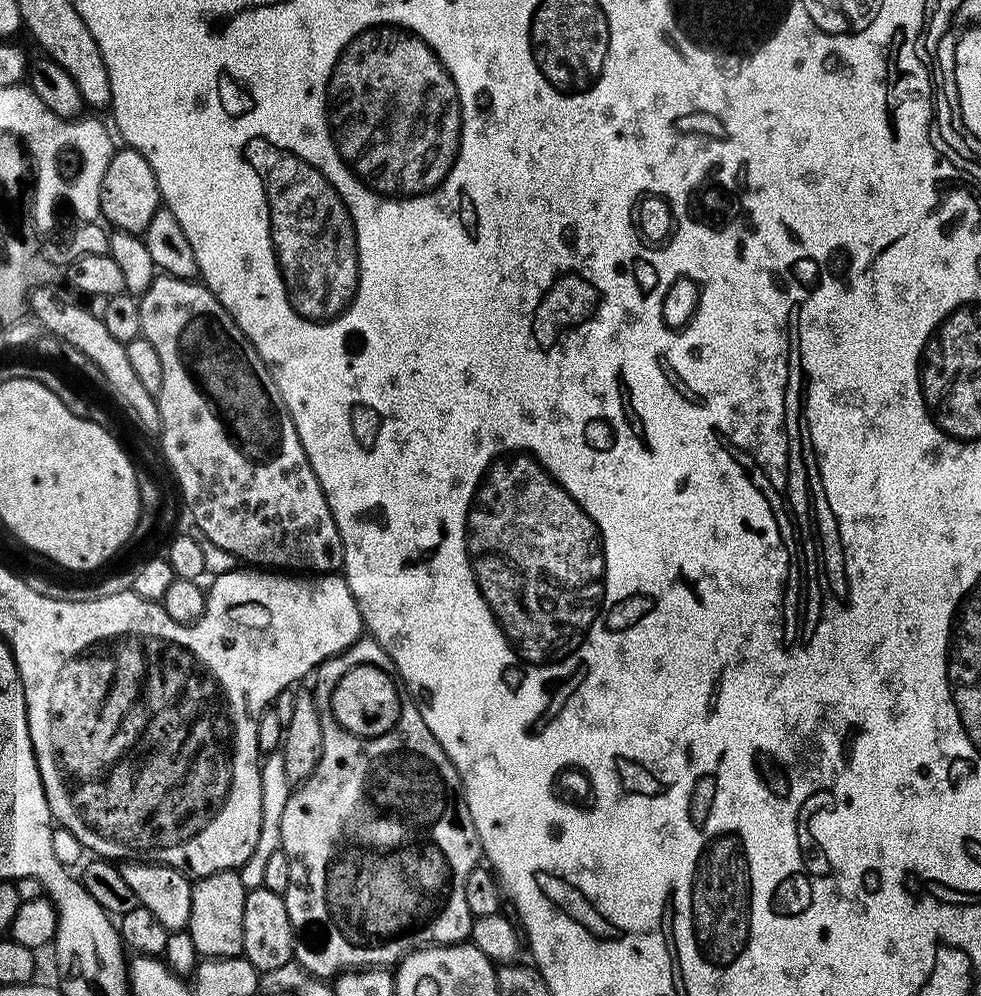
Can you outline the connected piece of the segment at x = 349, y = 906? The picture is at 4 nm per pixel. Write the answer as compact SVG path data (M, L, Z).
M408 698L405 704L401 703L398 708L398 715L392 721L392 729L382 734L381 736L369 735L365 738L363 735L354 737L346 734L346 730L342 730L342 726L336 720L335 715L331 711L321 711L320 718L322 722L322 758L318 762L318 766L314 770L314 774L310 774L310 778L305 780L303 784L299 785L295 790L289 791L288 801L286 802L286 810L282 810L282 826L280 827L280 847L284 850L286 858L289 859L289 886L283 894L286 902L286 914L290 914L290 922L292 923L292 930L296 934L296 941L294 942L294 950L292 955L295 960L300 963L302 967L321 978L335 978L341 972L350 972L362 968L388 968L395 966L408 956L414 948L426 948L429 944L458 944L469 939L472 932L472 923L474 917L470 906L466 906L466 878L478 867L482 860L482 853L480 851L480 839L474 830L474 818L470 818L470 810L464 801L464 789L460 787L460 775L458 770L448 760L448 755L442 750L442 746L434 738L434 734L430 734L430 726L426 726L426 722L422 718L417 701Z

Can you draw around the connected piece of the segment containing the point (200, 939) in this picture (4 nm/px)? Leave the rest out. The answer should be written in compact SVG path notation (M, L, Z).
M239 871L215 872L199 877L192 886L190 922L186 934L204 958L239 956L242 946L242 906L246 906L246 889Z

